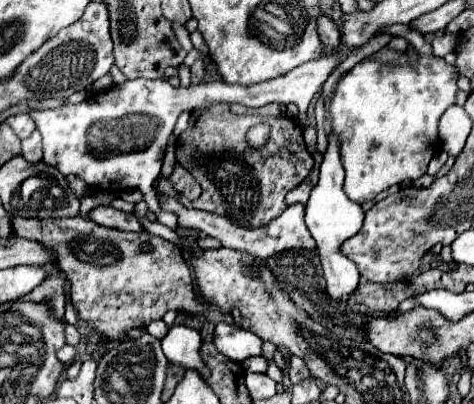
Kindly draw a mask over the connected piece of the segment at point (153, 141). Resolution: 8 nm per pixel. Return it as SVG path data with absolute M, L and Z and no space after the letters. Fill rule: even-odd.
M347 52L329 54L325 58L311 60L293 68L287 76L253 86L227 82L201 82L197 86L191 84L187 88L183 86L173 88L165 78L157 80L135 78L123 84L115 84L107 92L99 92L85 102L31 112L31 116L37 124L37 130L43 136L43 160L49 166L57 168L65 176L75 174L87 186L97 190L115 190L115 192L127 188L141 190L149 210L157 214L157 220L161 224L176 233L190 236L195 230L181 229L174 224L174 217L177 216L173 212L161 210L157 192L153 188L161 172L165 148L179 114L203 110L215 102L227 104L239 102L247 108L259 108L271 102L283 104L295 102L299 106L299 115L303 115L307 112L311 98L321 90L327 76L333 72L335 66L341 64L345 56Z

